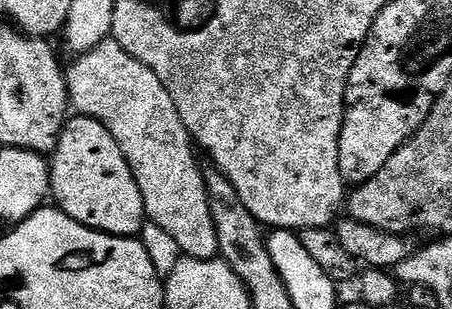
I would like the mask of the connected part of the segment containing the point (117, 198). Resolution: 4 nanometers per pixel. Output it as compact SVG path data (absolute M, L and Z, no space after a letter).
M83 116L69 117L64 123L64 131L56 149L50 158L50 173L52 176L51 197L55 205L69 214L78 224L90 227L91 230L101 230L104 234L113 234L119 238L130 238L139 235L146 225L142 192L130 172L130 164L126 164L126 156L122 156L122 148L118 148L118 140L106 132L102 122Z

